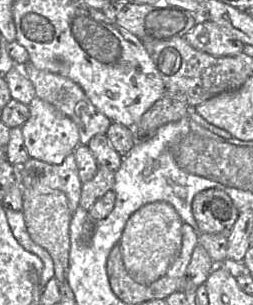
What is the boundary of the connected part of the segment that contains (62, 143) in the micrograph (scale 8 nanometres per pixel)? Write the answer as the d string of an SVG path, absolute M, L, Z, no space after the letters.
M37 96L28 107L30 116L21 128L30 158L53 165L61 164L80 144L78 126L52 104Z

